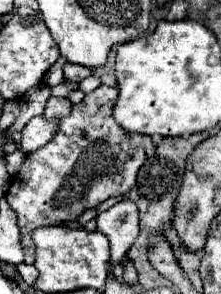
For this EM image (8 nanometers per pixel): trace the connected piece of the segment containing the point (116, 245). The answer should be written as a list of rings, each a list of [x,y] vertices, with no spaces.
[[[121,199],[111,209],[97,215],[97,231],[107,235],[110,245],[109,275],[113,277],[113,267],[121,263],[129,247],[139,235],[137,207],[129,199]]]

